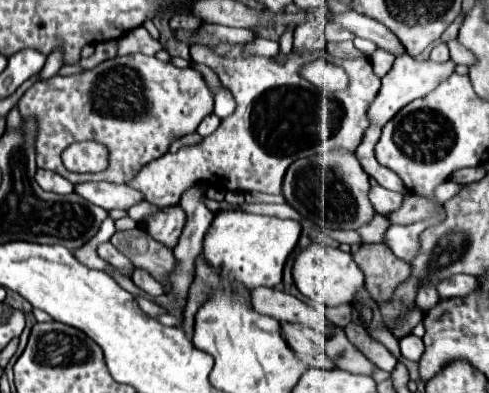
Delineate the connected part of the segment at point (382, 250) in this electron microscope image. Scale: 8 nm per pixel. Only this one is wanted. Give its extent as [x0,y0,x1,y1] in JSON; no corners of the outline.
[353,243,411,303]

